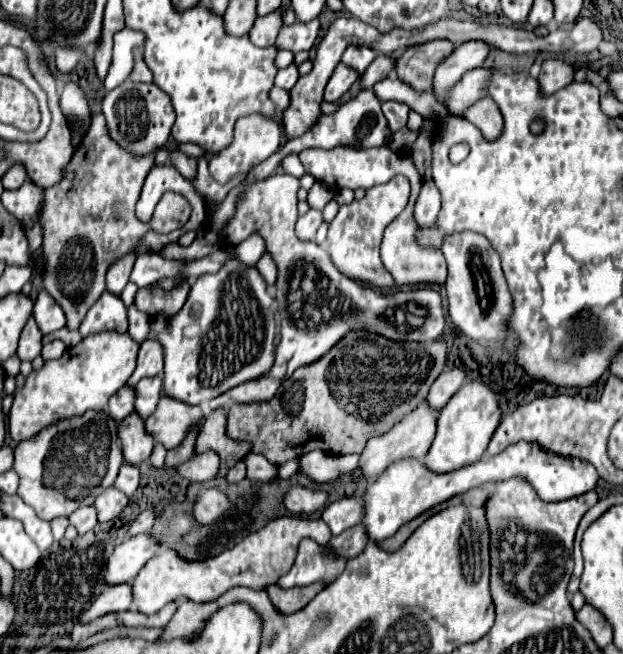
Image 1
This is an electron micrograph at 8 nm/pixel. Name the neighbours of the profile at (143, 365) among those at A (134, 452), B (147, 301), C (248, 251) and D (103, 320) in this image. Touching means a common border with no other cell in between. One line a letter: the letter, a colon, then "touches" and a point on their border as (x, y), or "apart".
A: apart
B: apart
C: apart
D: apart

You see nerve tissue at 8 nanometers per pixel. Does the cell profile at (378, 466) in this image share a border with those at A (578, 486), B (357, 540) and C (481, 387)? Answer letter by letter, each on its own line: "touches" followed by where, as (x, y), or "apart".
A: touches (394, 462)
B: apart
C: touches (435, 434)

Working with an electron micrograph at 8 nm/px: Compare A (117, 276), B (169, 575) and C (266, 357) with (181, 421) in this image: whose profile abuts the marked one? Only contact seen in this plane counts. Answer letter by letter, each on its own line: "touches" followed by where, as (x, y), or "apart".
A: apart
B: apart
C: touches (181, 400)

